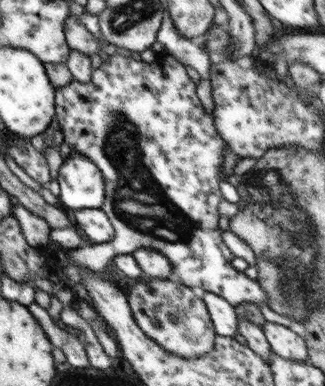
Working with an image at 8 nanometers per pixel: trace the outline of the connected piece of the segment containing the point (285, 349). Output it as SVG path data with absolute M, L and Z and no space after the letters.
M266 321L262 330L271 349L278 356L290 360L308 360L309 354L304 338L300 338L290 328Z

